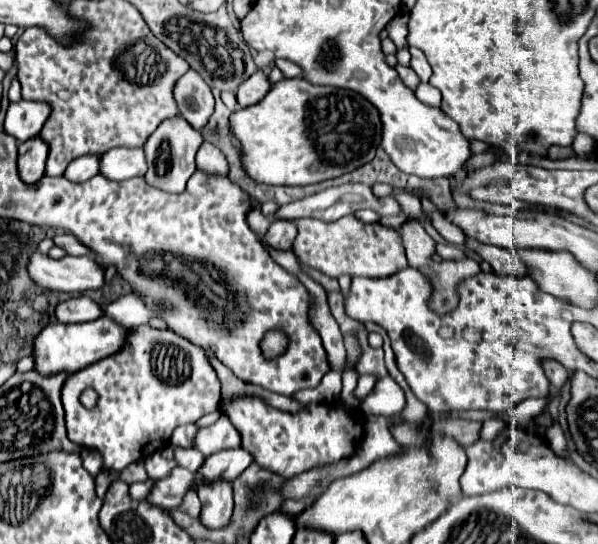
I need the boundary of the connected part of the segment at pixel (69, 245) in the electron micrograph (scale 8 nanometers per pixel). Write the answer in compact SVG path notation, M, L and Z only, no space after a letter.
M59 232L59 234L55 234L55 236L53 236L53 242L55 242L55 246L63 248L67 254L73 254L73 256L85 256L85 254L89 254L89 252L85 250L85 246L83 246L73 234L69 234L69 232Z

